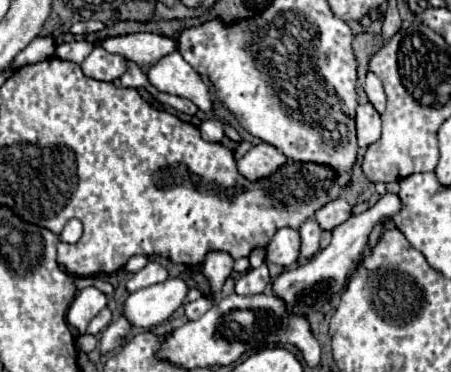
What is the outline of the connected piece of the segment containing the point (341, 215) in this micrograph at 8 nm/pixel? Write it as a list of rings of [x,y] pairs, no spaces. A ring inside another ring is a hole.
[[[336,199],[316,211],[316,221],[322,229],[334,229],[352,215],[352,205],[346,199]]]

